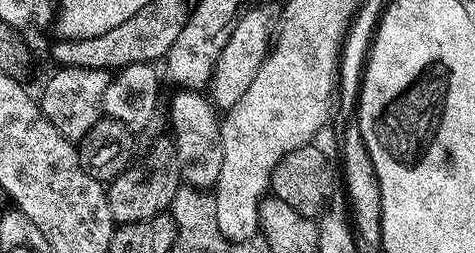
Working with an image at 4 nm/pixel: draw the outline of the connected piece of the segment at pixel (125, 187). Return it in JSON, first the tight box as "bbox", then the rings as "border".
{"bbox":[107,137,182,223],"border":[[[171,137],[158,139],[149,148],[148,155],[138,162],[129,165],[128,169],[107,183],[108,207],[113,223],[144,222],[147,218],[165,213],[172,205],[177,186],[181,185],[182,179],[176,165],[176,148]]]}

